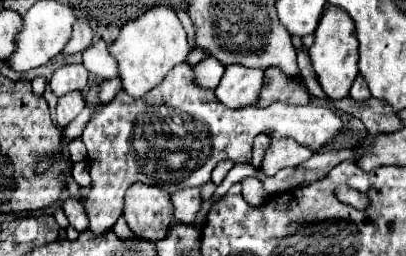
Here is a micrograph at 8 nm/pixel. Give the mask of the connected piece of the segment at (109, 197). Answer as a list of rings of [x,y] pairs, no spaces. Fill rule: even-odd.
[[[190,63],[174,67],[158,87],[140,99],[132,99],[126,91],[120,91],[110,103],[100,103],[100,85],[90,85],[86,105],[94,109],[94,115],[80,137],[88,149],[92,177],[92,189],[84,195],[90,231],[104,233],[112,229],[122,213],[124,193],[136,181],[158,185],[168,193],[184,187],[202,187],[210,181],[210,173],[218,161],[232,159],[234,163],[248,163],[252,157],[252,141],[258,133],[292,137],[316,151],[332,141],[334,133],[342,129],[340,117],[330,107],[316,103],[272,103],[270,107],[254,103],[240,109],[224,107],[214,89],[196,85],[194,67],[196,65]]]

